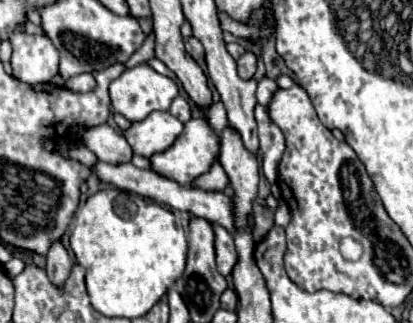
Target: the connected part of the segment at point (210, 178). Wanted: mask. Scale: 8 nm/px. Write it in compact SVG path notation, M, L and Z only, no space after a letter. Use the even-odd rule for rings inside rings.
M216 162L210 172L206 172L204 176L196 178L192 182L192 186L198 186L198 188L204 188L204 190L222 190L224 186L228 186L228 176L224 172L224 168Z

